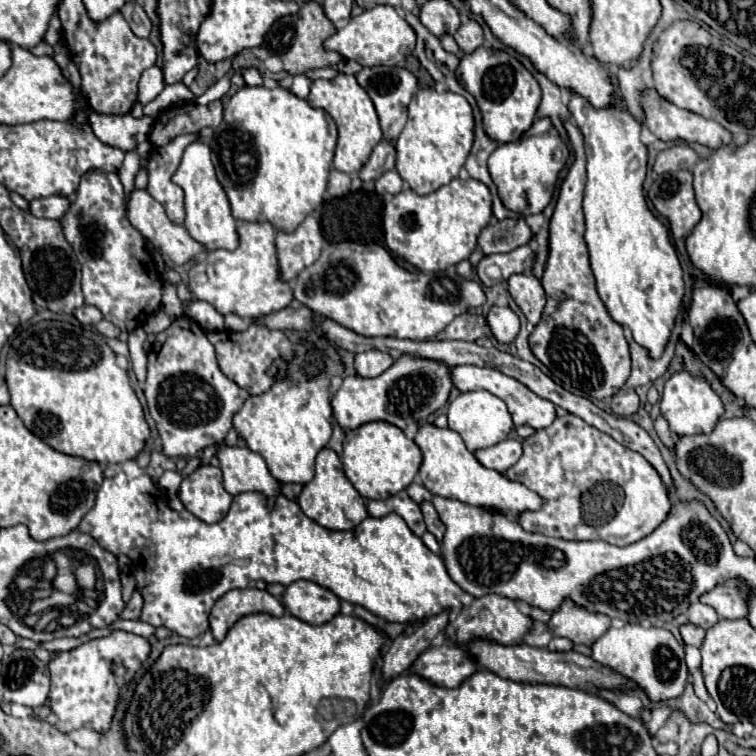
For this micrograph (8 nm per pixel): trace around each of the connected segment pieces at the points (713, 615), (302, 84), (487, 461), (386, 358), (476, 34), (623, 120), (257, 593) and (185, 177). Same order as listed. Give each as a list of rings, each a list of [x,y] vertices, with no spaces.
[[[701,602],[691,604],[691,608],[687,610],[687,618],[689,618],[691,624],[695,624],[695,626],[699,626],[699,628],[703,628],[703,630],[711,628],[711,626],[719,620],[717,612],[715,612],[711,606],[705,606],[705,604],[701,604]]]
[[[299,74],[299,76],[295,76],[293,84],[289,86],[289,92],[295,94],[295,96],[299,96],[299,98],[307,98],[309,86],[311,86],[311,80],[305,74]]]
[[[503,440],[491,448],[481,448],[475,452],[475,458],[491,470],[503,472],[509,466],[513,466],[521,458],[521,442],[519,440]]]
[[[367,350],[355,356],[355,370],[363,378],[381,376],[391,364],[393,364],[393,358],[381,350]]]
[[[469,20],[467,24],[463,24],[453,36],[455,36],[455,42],[459,44],[459,48],[465,54],[475,52],[475,48],[479,48],[483,44],[483,40],[485,40],[483,38],[483,30],[475,20]]]
[[[571,94],[569,110],[585,138],[585,148],[587,148],[587,186],[583,200],[585,224],[587,224],[585,242],[591,256],[591,268],[597,278],[599,298],[605,302],[609,316],[623,328],[629,328],[633,340],[639,346],[647,348],[649,356],[657,360],[663,354],[663,348],[669,344],[675,318],[683,302],[685,284],[683,284],[683,270],[677,252],[669,240],[669,232],[663,226],[663,222],[649,212],[641,192],[641,184],[645,180],[645,170],[647,170],[647,148],[639,140],[641,126],[619,104],[619,100],[611,108],[595,110],[581,96]]]
[[[243,588],[243,590],[231,590],[227,592],[211,610],[209,622],[211,622],[211,632],[215,640],[223,640],[227,630],[245,614],[255,614],[255,612],[267,612],[271,616],[283,616],[285,606],[281,600],[271,596],[267,590],[257,590],[257,588]]]
[[[193,142],[185,148],[179,168],[171,178],[177,186],[185,192],[185,228],[193,240],[197,240],[205,250],[229,250],[237,248],[237,232],[235,232],[235,218],[231,216],[229,200],[215,176],[215,168],[209,158],[209,144]]]

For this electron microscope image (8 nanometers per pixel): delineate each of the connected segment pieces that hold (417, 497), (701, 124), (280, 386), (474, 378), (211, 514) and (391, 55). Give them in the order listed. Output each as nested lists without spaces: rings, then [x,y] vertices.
[[[411,484],[409,488],[407,488],[407,492],[409,492],[409,496],[415,500],[415,502],[423,502],[423,500],[431,500],[431,492],[425,488],[425,486],[421,486],[421,484]]]
[[[651,88],[651,90],[645,90],[643,94],[643,108],[645,108],[645,116],[647,116],[647,126],[649,130],[661,138],[663,142],[675,142],[675,140],[683,140],[687,144],[703,144],[707,146],[709,150],[715,150],[719,148],[719,144],[731,144],[733,140],[733,134],[727,132],[719,122],[715,120],[707,120],[699,114],[693,114],[689,110],[681,110],[677,108],[675,104],[667,102],[667,100],[661,100],[661,96]]]
[[[299,344],[295,348],[295,360],[289,364],[289,376],[275,382],[269,392],[261,396],[251,396],[245,400],[243,408],[235,414],[233,426],[241,438],[245,438],[247,448],[267,462],[267,468],[275,480],[281,484],[307,484],[315,476],[315,456],[321,448],[327,446],[331,438],[331,378],[333,372],[343,372],[343,366],[339,366],[339,356],[335,354],[335,348],[331,344]]]
[[[455,366],[451,368],[451,382],[453,386],[459,390],[459,392],[469,392],[469,390],[487,390],[495,396],[499,396],[511,416],[513,416],[513,422],[519,426],[519,424],[527,424],[531,428],[547,428],[553,420],[555,420],[555,406],[549,402],[549,400],[543,400],[541,396],[537,396],[535,392],[531,392],[525,384],[517,382],[515,378],[509,378],[505,374],[501,374],[499,370],[493,370],[493,368],[479,368],[479,366]]]
[[[203,464],[189,474],[181,482],[179,496],[185,508],[207,524],[223,520],[233,500],[233,496],[223,488],[223,474],[211,464]]]
[[[375,6],[351,18],[345,28],[337,30],[323,42],[323,48],[339,52],[347,60],[357,60],[361,66],[399,66],[405,56],[415,48],[415,32],[395,8]]]

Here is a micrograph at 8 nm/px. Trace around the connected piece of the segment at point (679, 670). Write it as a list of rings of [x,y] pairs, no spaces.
[[[611,618],[609,630],[593,642],[591,658],[601,666],[619,672],[643,688],[651,702],[675,700],[683,694],[687,684],[687,664],[683,658],[683,646],[665,628],[643,628],[639,624],[629,624],[619,618]]]

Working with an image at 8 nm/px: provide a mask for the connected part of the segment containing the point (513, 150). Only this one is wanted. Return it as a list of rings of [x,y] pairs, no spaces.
[[[537,118],[535,124],[519,140],[501,144],[489,156],[489,172],[505,208],[513,210],[519,216],[543,212],[543,208],[551,202],[559,170],[567,158],[567,154],[561,154],[561,158],[557,158],[555,150],[565,152],[565,144],[561,142],[557,130],[551,126],[549,118]]]

